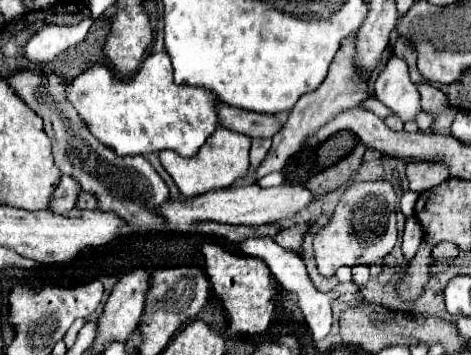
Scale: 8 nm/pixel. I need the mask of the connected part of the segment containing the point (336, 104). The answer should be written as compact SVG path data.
M347 38L347 42L343 42L343 50L339 50L339 54L335 56L335 62L331 64L331 70L329 70L327 78L323 80L323 84L315 92L303 94L303 98L299 98L299 102L289 112L289 118L283 124L283 128L273 136L271 150L267 152L267 156L259 164L259 168L255 170L255 182L259 182L263 176L267 176L267 174L271 174L275 170L283 170L287 160L295 152L305 148L307 142L313 138L313 134L321 126L325 126L337 114L359 106L359 102L369 96L367 94L367 84L361 80L361 76L353 68L353 56L355 56L355 38Z

